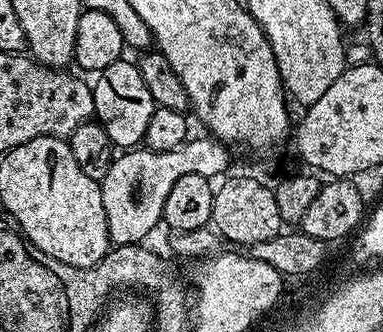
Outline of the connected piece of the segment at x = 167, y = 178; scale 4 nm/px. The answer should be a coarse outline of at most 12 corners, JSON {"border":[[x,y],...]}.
{"border":[[208,134],[166,152],[122,151],[99,182],[114,245],[162,223],[183,174],[228,173]]}

